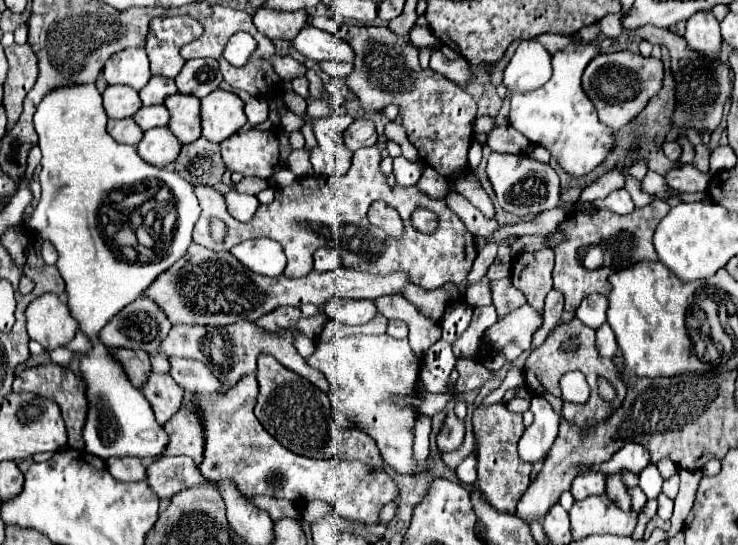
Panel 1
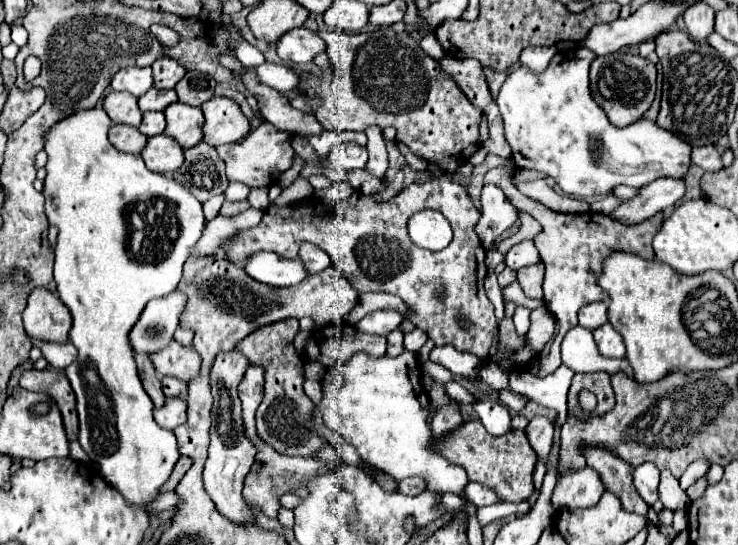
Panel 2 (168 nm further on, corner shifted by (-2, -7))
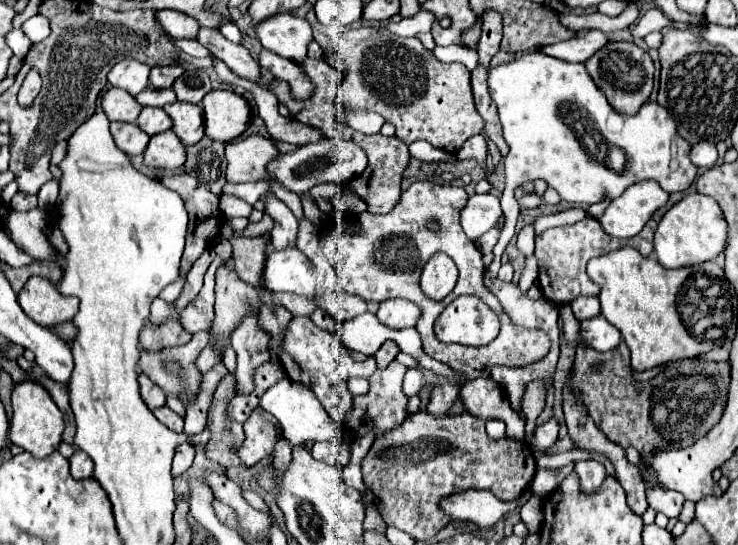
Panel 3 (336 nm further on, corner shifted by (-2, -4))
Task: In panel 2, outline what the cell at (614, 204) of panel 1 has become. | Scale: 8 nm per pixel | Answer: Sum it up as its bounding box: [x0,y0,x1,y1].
[692,144,722,172]

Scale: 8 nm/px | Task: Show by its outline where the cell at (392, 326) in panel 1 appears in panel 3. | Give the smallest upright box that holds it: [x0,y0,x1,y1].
[376,341,400,369]

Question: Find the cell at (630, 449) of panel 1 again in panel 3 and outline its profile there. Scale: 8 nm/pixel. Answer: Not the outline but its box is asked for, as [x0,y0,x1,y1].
[646,485,684,519]

